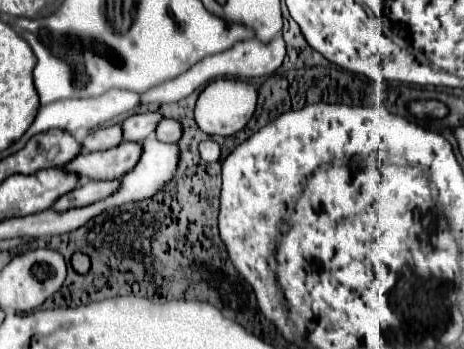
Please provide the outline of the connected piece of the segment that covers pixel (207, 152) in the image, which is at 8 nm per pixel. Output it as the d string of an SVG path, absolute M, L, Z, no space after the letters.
M212 140L200 144L200 156L208 163L220 162L220 146Z

